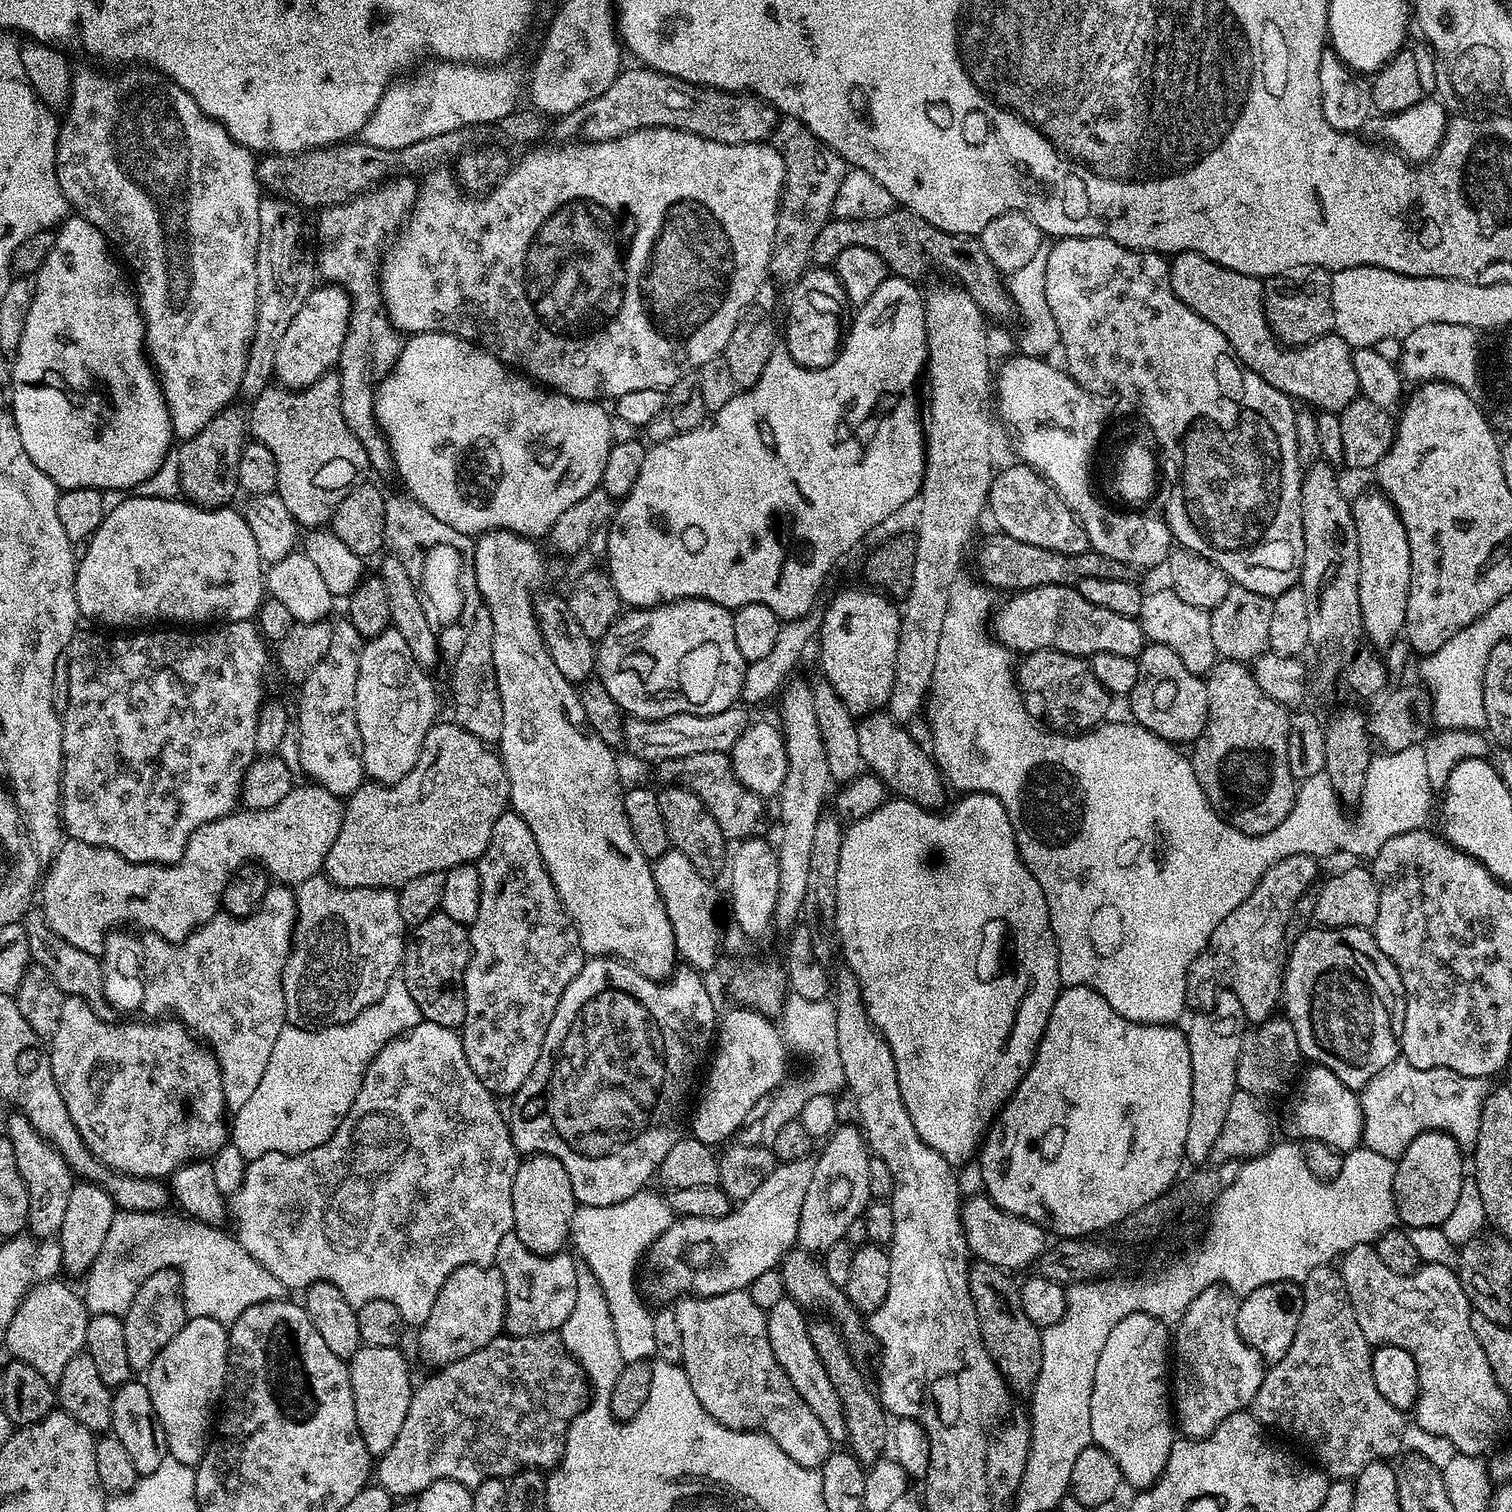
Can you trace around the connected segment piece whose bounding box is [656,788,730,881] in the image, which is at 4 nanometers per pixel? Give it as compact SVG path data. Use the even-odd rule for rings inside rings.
M664 788L656 792L662 810L662 822L666 822L668 843L675 851L686 854L690 858L690 866L702 874L702 878L715 881L716 875L723 873L730 855L726 841L718 822L714 822L714 814L706 810L699 795L688 788Z

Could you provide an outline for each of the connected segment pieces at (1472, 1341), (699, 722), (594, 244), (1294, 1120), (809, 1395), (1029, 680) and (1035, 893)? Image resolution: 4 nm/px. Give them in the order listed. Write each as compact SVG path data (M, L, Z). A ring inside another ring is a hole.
M1359 1244L1344 1253L1338 1271L1354 1306L1358 1326L1362 1326L1362 1334L1366 1334L1369 1344L1398 1346L1414 1358L1420 1387L1414 1409L1415 1423L1431 1433L1450 1438L1457 1452L1467 1456L1487 1453L1497 1443L1495 1440L1508 1420L1510 1402L1498 1386L1490 1370L1490 1362L1486 1362L1486 1354L1482 1354L1482 1346L1478 1346L1478 1338L1474 1338L1474 1330L1470 1326L1474 1309L1460 1284L1459 1275L1453 1269L1437 1264L1424 1264L1411 1274L1395 1272L1382 1263L1372 1244Z
M733 706L709 716L674 714L661 720L628 718L622 724L622 744L625 749L628 747L630 755L640 760L680 760L683 756L707 758L713 754L728 754L749 726L750 717L743 710L743 707Z
M639 128L636 132L627 132L626 135L617 137L616 140L564 142L559 145L561 148L540 148L542 146L536 146L528 150L533 150L533 152L526 153L520 161L517 159L511 165L505 176L499 180L499 183L491 192L487 193L486 198L469 198L458 183L457 177L451 171L450 173L438 172L442 170L429 171L423 177L425 180L421 179L419 181L416 200L412 203L410 215L407 217L402 231L395 237L397 240L392 245L390 245L391 243L387 245L378 265L380 297L384 300L383 309L388 315L388 322L400 334L445 332L451 336L457 336L460 340L471 340L491 356L498 357L509 368L519 370L523 375L539 382L545 389L562 396L568 396L571 400L604 402L607 401L607 396L615 398L622 394L630 394L630 390L667 390L672 388L676 380L689 375L693 370L699 369L701 364L710 362L715 356L723 353L724 348L730 342L730 334L734 334L734 326L740 320L741 314L755 301L752 299L759 294L764 279L766 281L769 279L768 263L770 262L770 250L774 242L776 211L780 205L780 192L784 189L784 154L779 147L771 148L770 145L771 143L768 142L723 144L722 142L707 140L698 134L683 132L677 128Z
M1319 1066L1309 1067L1309 1072L1304 1077L1299 1077L1295 1085L1296 1097L1292 1100L1292 1105L1288 1108L1288 1117L1284 1120L1284 1132L1288 1136L1293 1136L1293 1141L1317 1140L1326 1142L1326 1146L1336 1148L1341 1154L1347 1154L1361 1143L1364 1135L1364 1115L1360 1109L1360 1097L1353 1089L1346 1087L1338 1077L1330 1070Z
M787 1298L778 1301L775 1306L766 1309L768 1317L768 1337L770 1350L774 1350L774 1358L778 1358L778 1366L786 1370L786 1378L790 1378L790 1386L798 1390L802 1402L814 1410L814 1415L822 1426L826 1426L826 1434L833 1442L847 1441L846 1418L843 1417L843 1404L838 1398L834 1386L830 1384L829 1375L822 1366L821 1359L815 1353L810 1335L807 1333L810 1320L805 1309Z
M1043 648L1037 652L1029 652L1018 664L1018 684L1021 689L1029 688L1032 692L1041 692L1044 695L1044 706L1052 715L1056 724L1077 724L1080 730L1091 730L1105 719L1108 712L1110 693L1094 678L1091 663L1085 657L1071 656L1065 652L1056 652L1053 648Z
M973 791L971 795L958 801L945 816L939 816L939 811L923 808L912 800L888 798L866 818L853 819L852 825L844 828L836 891L838 948L844 951L843 963L858 978L862 1002L870 1022L894 1054L902 1102L914 1123L928 1120L928 1124L932 1124L932 1148L954 1166L961 1166L971 1156L973 1159L977 1155L990 1127L988 1119L992 1115L993 1119L1019 1089L1021 1078L1027 1076L1030 1066L1036 1061L1036 1051L1043 1041L1046 1022L1050 1022L1054 1002L1062 991L1060 951L1042 886L1038 886L1034 874L1030 874L1020 858L1020 852L1016 849L1016 835L1002 802L990 792Z

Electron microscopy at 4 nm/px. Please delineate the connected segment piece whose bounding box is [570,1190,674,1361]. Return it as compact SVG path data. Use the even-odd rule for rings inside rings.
M641 1190L622 1202L614 1202L614 1206L580 1206L577 1207L572 1219L572 1231L570 1233L571 1247L576 1247L585 1259L586 1266L597 1276L602 1286L602 1292L606 1296L610 1315L614 1320L614 1333L621 1346L621 1354L625 1361L648 1360L656 1356L654 1346L654 1312L648 1309L649 1305L642 1297L638 1287L638 1269L642 1264L642 1257L652 1247L654 1241L671 1226L674 1213L671 1203L664 1200L656 1192Z

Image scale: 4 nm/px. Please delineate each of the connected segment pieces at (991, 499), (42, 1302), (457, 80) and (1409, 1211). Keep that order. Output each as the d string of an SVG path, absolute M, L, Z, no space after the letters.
M1015 462L1005 472L997 471L992 481L992 489L988 492L987 511L992 512L1001 533L1010 538L1018 538L1018 542L1030 542L1030 546L1042 546L1046 550L1054 550L1062 554L1082 554L1089 551L1088 535L1084 532L1083 523L1078 519L1067 499L1049 481L1045 480L1035 468L1023 462Z
M60 1278L42 1280L33 1284L21 1300L10 1326L6 1330L3 1347L12 1351L15 1359L26 1362L49 1380L53 1386L62 1378L66 1362L85 1351L86 1326L90 1319L88 1307L72 1288L67 1288Z
M440 62L432 73L424 72L421 76L412 76L409 80L389 83L381 94L372 117L364 123L362 129L363 143L375 148L401 149L414 142L422 142L434 134L459 132L471 129L471 124L492 124L511 112L512 80L504 72L499 72L496 66L481 66L476 62Z
M1423 1132L1418 1134L1418 1138L1414 1138L1414 1142L1410 1142L1410 1146L1406 1146L1406 1150L1399 1160L1395 1161L1396 1173L1394 1174L1394 1186L1392 1187L1392 1193L1396 1199L1396 1214L1401 1225L1409 1224L1409 1226L1404 1226L1412 1230L1438 1228L1446 1222L1446 1218L1450 1218L1454 1206L1457 1205L1463 1180L1466 1177L1464 1160L1460 1155L1462 1155L1462 1149L1456 1143L1456 1139L1447 1136L1444 1132Z

